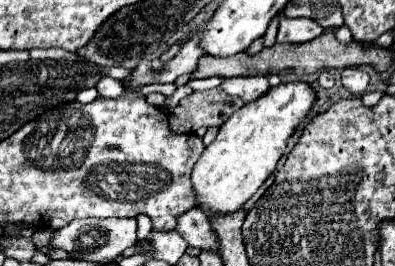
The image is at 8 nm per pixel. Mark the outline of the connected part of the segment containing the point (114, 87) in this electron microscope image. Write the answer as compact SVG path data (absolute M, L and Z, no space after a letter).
M103 76L97 84L97 92L99 96L105 96L105 98L119 98L123 92L127 92L119 80L111 78L111 76Z

